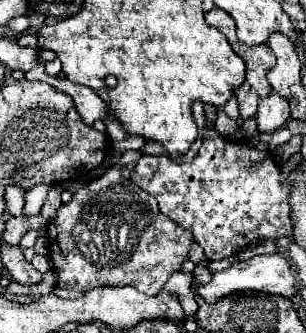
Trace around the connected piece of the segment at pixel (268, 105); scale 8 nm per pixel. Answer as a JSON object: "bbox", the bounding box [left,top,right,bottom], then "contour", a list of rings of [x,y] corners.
{"bbox":[256,93,290,133],"contour":[[[272,93],[272,97],[264,97],[264,101],[260,101],[258,111],[256,111],[256,123],[258,123],[260,133],[274,133],[288,119],[290,119],[288,101],[280,101],[280,97],[276,97],[276,93]]]}

